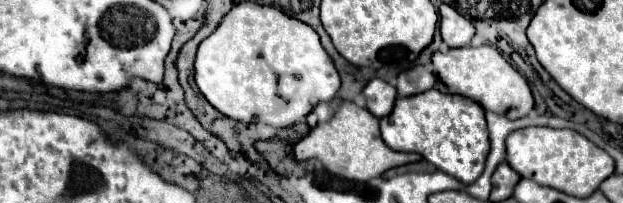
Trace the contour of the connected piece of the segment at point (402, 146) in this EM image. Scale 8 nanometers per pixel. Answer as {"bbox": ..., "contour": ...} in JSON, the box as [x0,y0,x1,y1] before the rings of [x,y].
{"bbox":[381,88,489,184],"contour":[[[435,88],[419,96],[397,98],[393,112],[381,118],[381,136],[391,150],[417,152],[437,166],[437,170],[461,180],[463,184],[473,184],[481,176],[489,154],[485,110],[465,96],[443,94]]]}

